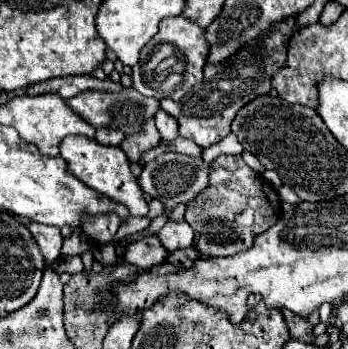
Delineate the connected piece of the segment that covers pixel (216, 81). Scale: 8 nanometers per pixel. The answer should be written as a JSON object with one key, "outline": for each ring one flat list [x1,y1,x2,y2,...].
{"outline":[[286,18,272,28,268,38,260,38,260,42,252,42,252,46,240,50,240,54,224,64,218,66,204,66,204,80,192,86,184,98,160,100,160,108,172,114,180,124,180,136,194,140,200,148,208,148,220,142,224,136,230,134,232,118,254,98,268,94,270,78,280,70,286,62,286,48,290,34,296,32,296,18]]}

